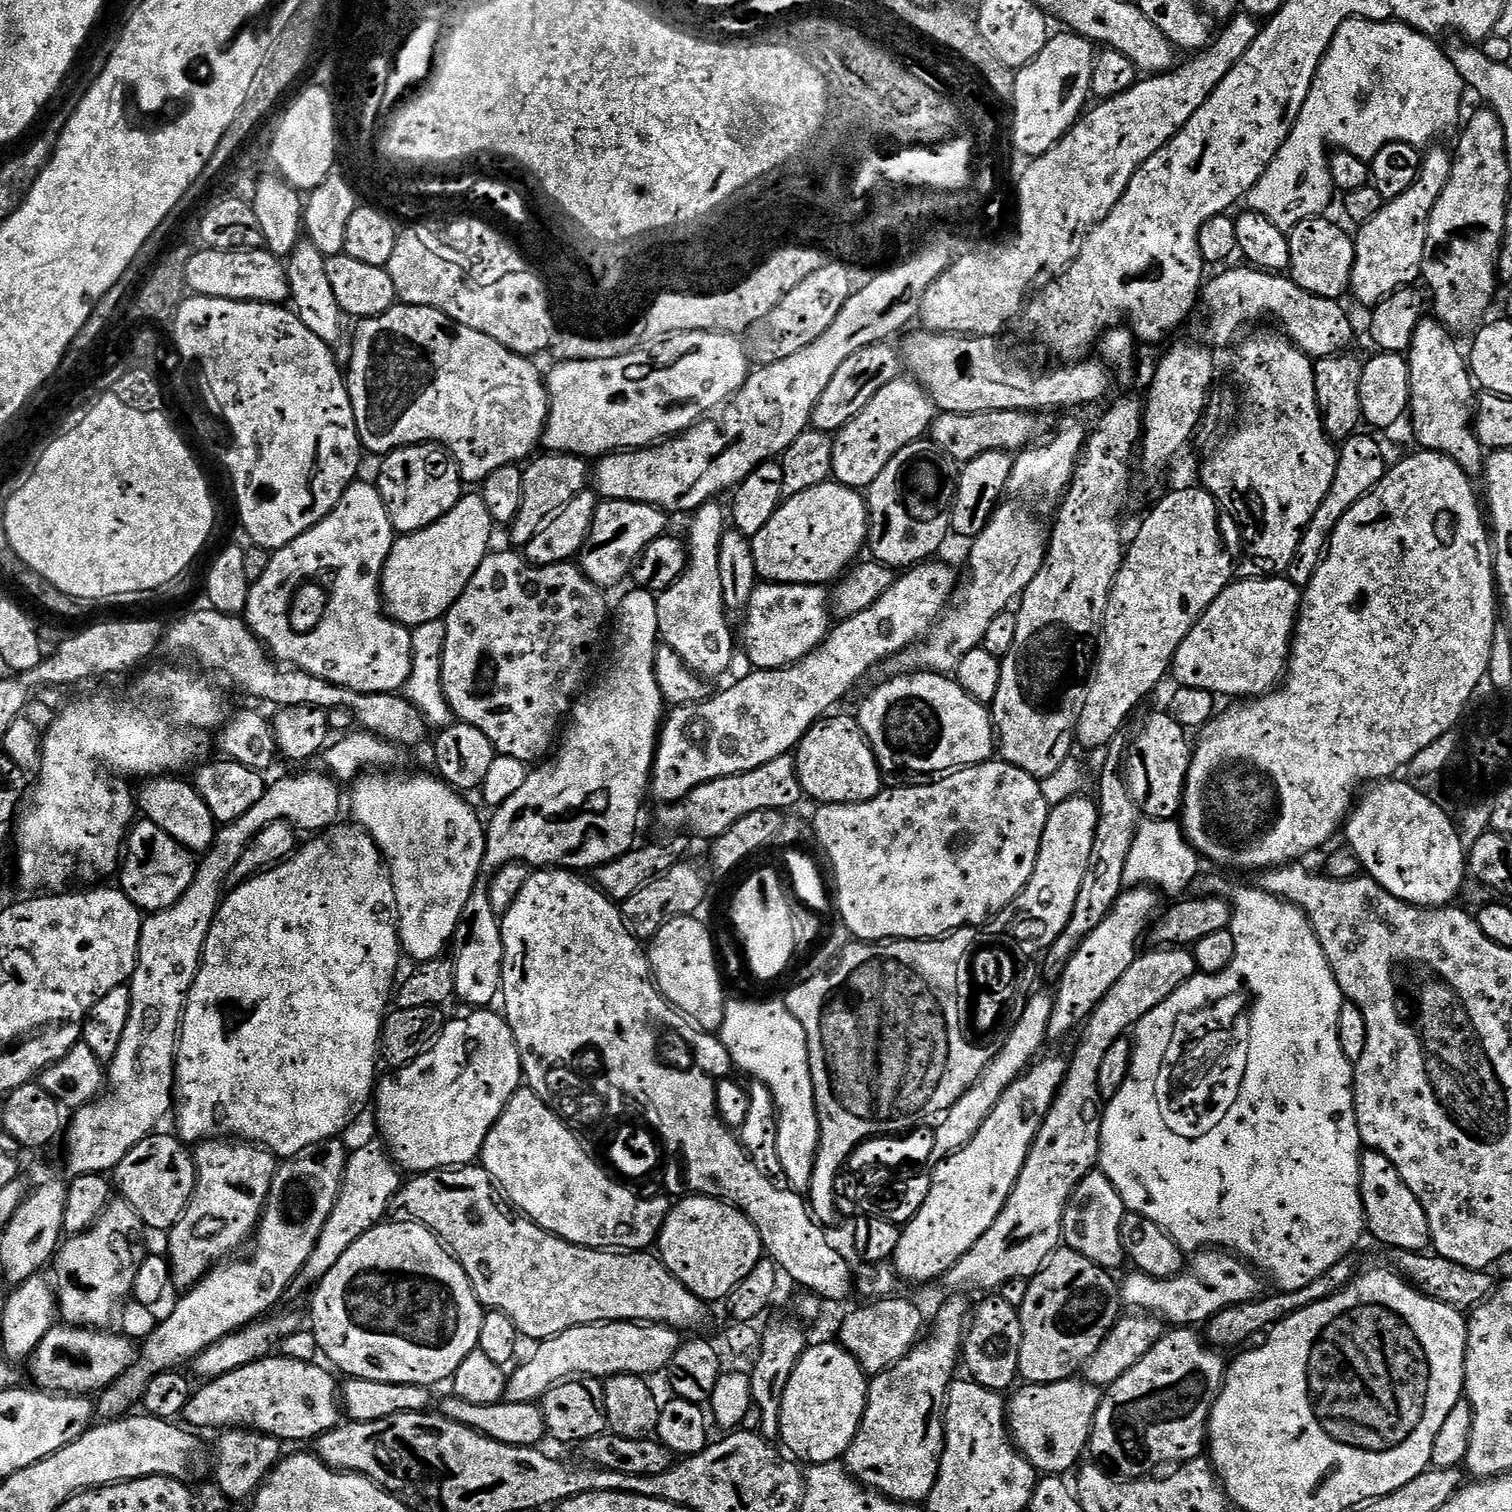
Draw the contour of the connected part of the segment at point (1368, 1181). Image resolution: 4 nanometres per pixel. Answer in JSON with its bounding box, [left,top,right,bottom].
[1360,1151,1431,1252]

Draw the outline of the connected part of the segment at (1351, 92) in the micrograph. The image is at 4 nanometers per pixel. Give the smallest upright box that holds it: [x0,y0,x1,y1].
[1246,20,1466,230]

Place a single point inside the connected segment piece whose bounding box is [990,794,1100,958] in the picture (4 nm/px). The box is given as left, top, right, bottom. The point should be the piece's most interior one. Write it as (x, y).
(1035, 919)

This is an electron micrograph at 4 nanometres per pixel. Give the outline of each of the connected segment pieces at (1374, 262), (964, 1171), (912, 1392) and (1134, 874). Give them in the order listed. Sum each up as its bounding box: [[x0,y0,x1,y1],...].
[[1350,147,1452,306],[891,1055,1068,1284],[842,1294,970,1505],[1124,820,1200,898]]

